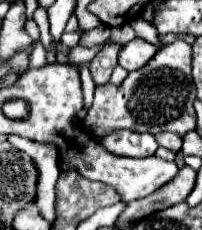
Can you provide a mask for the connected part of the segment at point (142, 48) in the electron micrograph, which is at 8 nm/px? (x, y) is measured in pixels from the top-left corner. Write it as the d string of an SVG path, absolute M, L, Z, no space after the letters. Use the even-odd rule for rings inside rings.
M132 39L130 43L126 43L120 51L120 59L118 63L126 69L126 71L136 71L140 67L144 67L158 51L158 45L152 45L148 41L142 39Z

